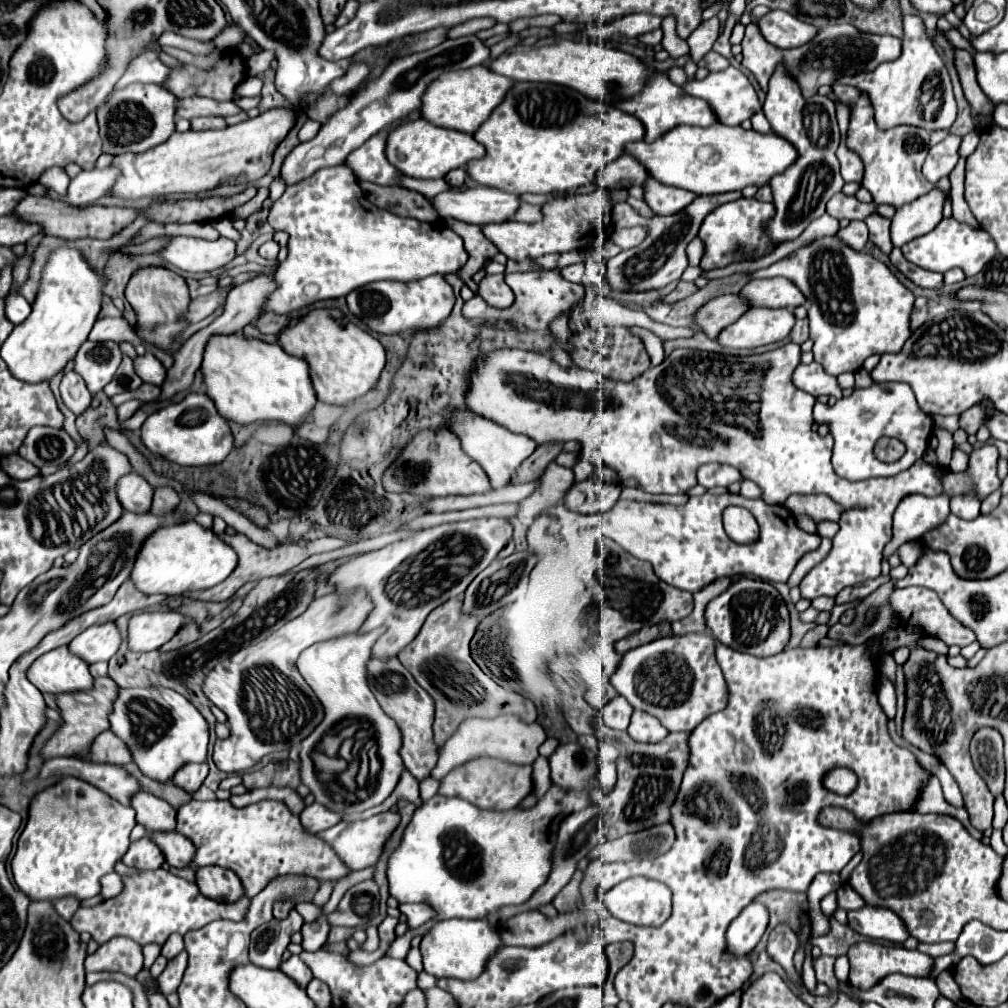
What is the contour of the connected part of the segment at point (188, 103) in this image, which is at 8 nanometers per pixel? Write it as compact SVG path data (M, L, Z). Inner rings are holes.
M191 96L191 98L183 98L177 100L177 116L191 120L195 116L231 116L231 114L239 114L241 108L233 102L219 102L213 98L203 98L203 96Z

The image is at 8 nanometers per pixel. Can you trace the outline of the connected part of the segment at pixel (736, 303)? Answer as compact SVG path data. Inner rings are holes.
M723 294L709 302L705 302L695 314L693 324L711 340L717 338L717 334L735 322L743 312L747 310L747 302L739 294Z

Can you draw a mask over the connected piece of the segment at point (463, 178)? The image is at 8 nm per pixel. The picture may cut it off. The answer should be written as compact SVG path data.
M457 168L457 170L451 170L451 174L447 174L447 184L449 186L453 186L453 188L461 188L461 186L465 186L465 182L467 182L467 172L463 170L463 168Z

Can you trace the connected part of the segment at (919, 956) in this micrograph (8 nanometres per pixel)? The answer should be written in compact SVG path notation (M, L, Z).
M859 942L855 946L849 948L847 952L849 962L851 962L851 972L849 972L849 980L851 984L859 986L859 988L871 988L873 984L877 984L881 978L885 978L887 974L907 974L907 976L927 976L933 958L929 958L927 954L919 952L919 950L907 950L903 946L881 946L875 942Z

